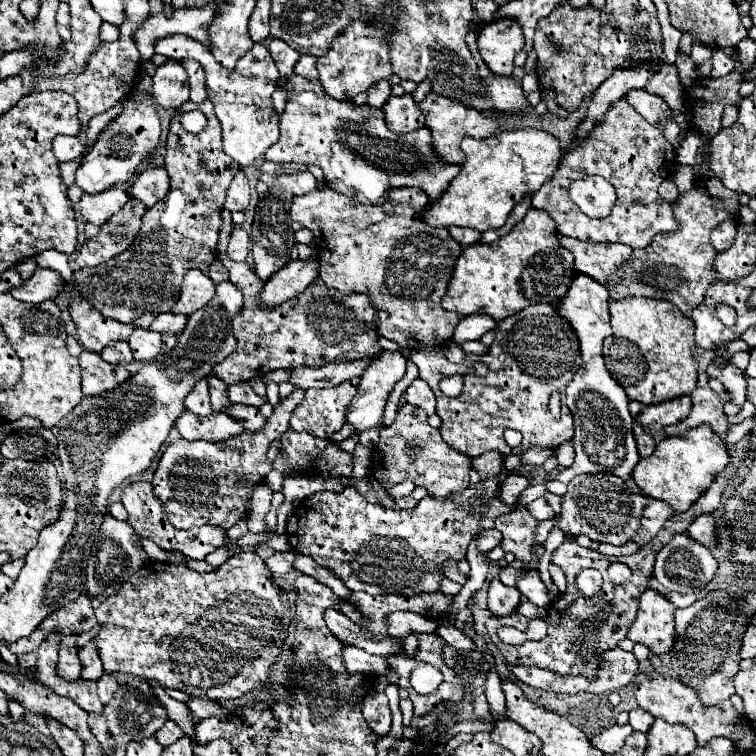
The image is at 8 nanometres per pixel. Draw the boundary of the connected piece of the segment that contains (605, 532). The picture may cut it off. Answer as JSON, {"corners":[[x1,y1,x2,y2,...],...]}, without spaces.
{"corners":[[577,475,567,485,567,493,561,503,561,513,555,519,541,521,537,527,537,535,541,543,547,539,549,531,553,527,559,527,563,533,587,535,591,541,611,543,611,545,623,545,627,543,639,529,639,517,643,507,647,505,647,499,639,493,631,493,625,487,625,481,615,475]]}

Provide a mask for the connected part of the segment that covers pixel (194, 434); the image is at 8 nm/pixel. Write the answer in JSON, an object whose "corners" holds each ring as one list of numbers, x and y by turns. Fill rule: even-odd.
{"corners":[[183,411,183,415,177,419,177,431,187,441,225,441,229,437,235,437,243,433,243,423,231,419,225,413,211,413,209,417,199,417,189,411]]}

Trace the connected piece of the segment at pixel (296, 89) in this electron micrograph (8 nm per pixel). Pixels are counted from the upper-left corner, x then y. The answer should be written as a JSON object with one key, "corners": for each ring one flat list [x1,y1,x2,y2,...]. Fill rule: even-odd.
{"corners":[[293,75,289,81,281,79,277,87,289,93,289,101,281,115,281,137,267,149,267,161,317,165,325,173,327,187,371,205,383,205,395,187,417,187,435,201,447,183,451,183,451,177,459,173,459,167,435,157,431,133,423,127,415,133,395,135,387,129,381,109,335,101,323,93,319,81,307,81,299,75]]}

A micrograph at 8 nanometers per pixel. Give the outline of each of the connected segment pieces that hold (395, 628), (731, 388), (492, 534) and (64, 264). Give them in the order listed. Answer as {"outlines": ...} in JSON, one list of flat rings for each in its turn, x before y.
{"outlines":[[[405,611,391,613,387,625,389,625,387,631,391,637,405,637,409,633,435,633,437,631,435,621,431,621,423,615,405,613]],[[723,361,723,365,711,363,707,367,707,375,719,379,725,389,731,395,731,403,735,405,743,405,746,401,746,380,743,379,743,371,739,367,735,367,731,361]],[[483,529,477,535,477,543,479,543,479,549,491,551,501,543,501,533,497,529]],[[45,251,41,255,35,257,37,267,45,267,45,269,53,269,57,271,63,279,71,279,71,267,69,267,69,257,59,253,59,251]]]}

